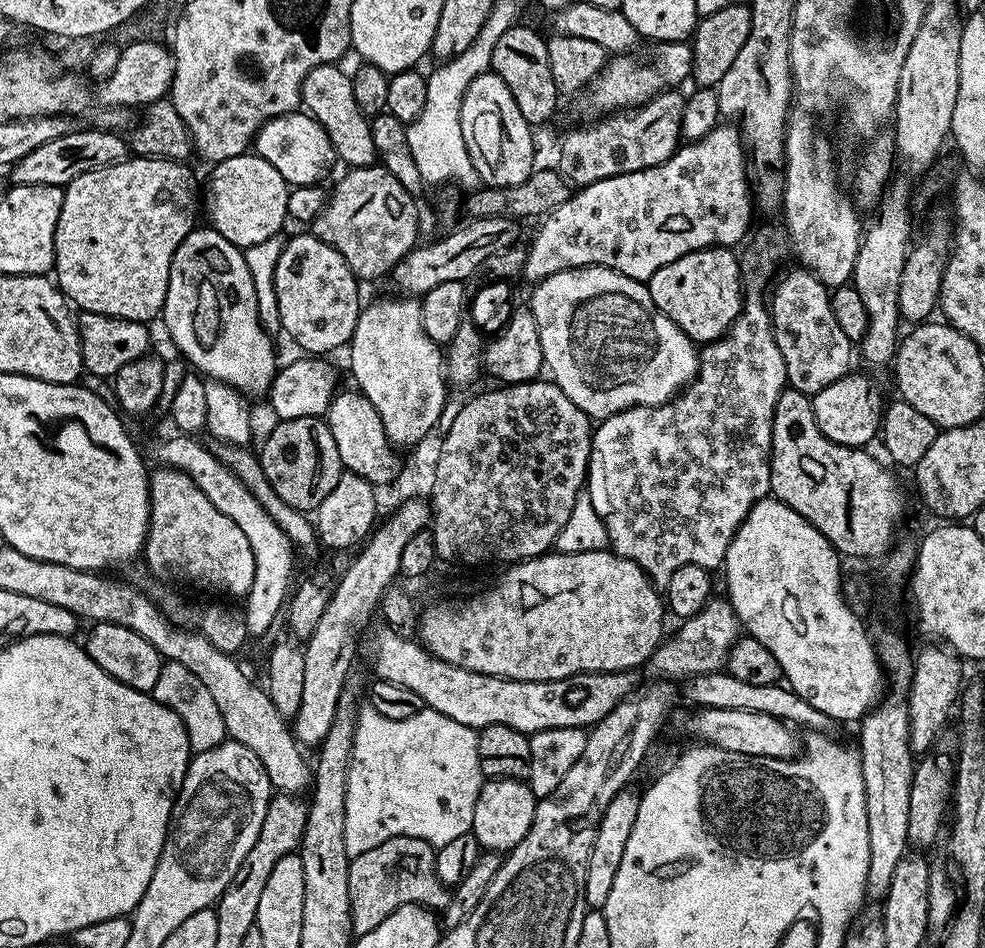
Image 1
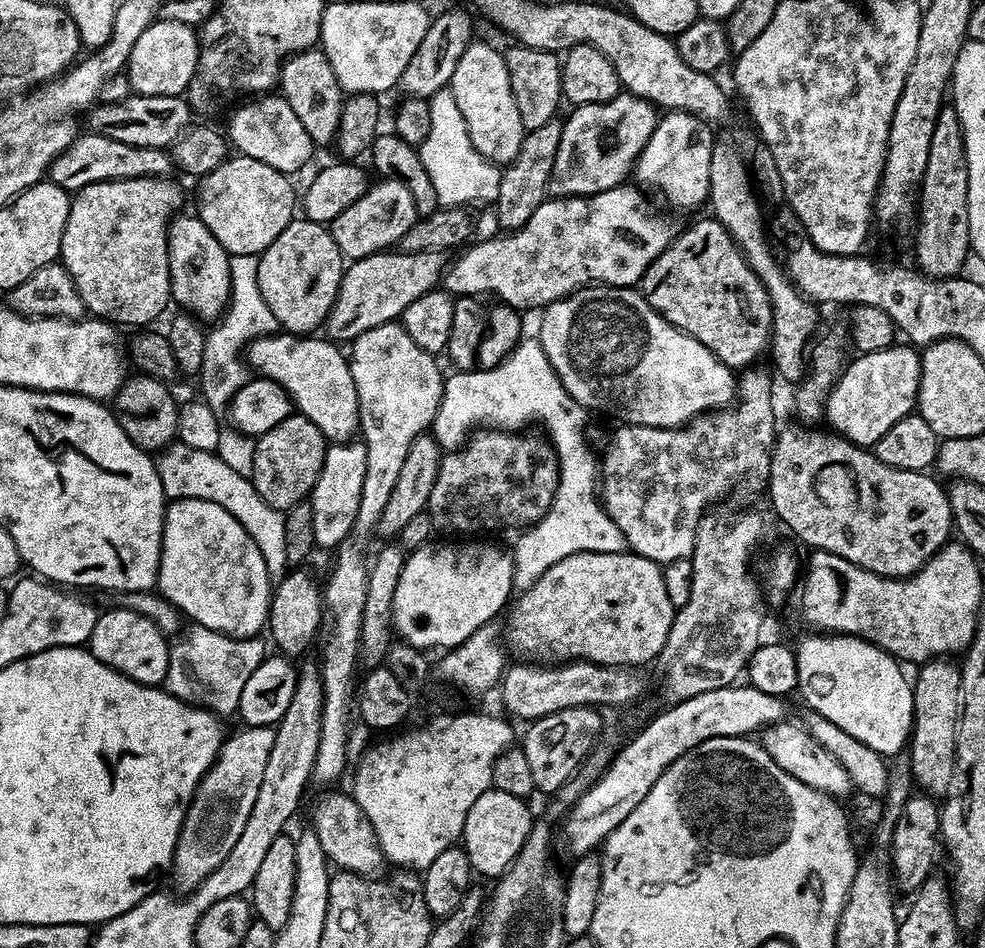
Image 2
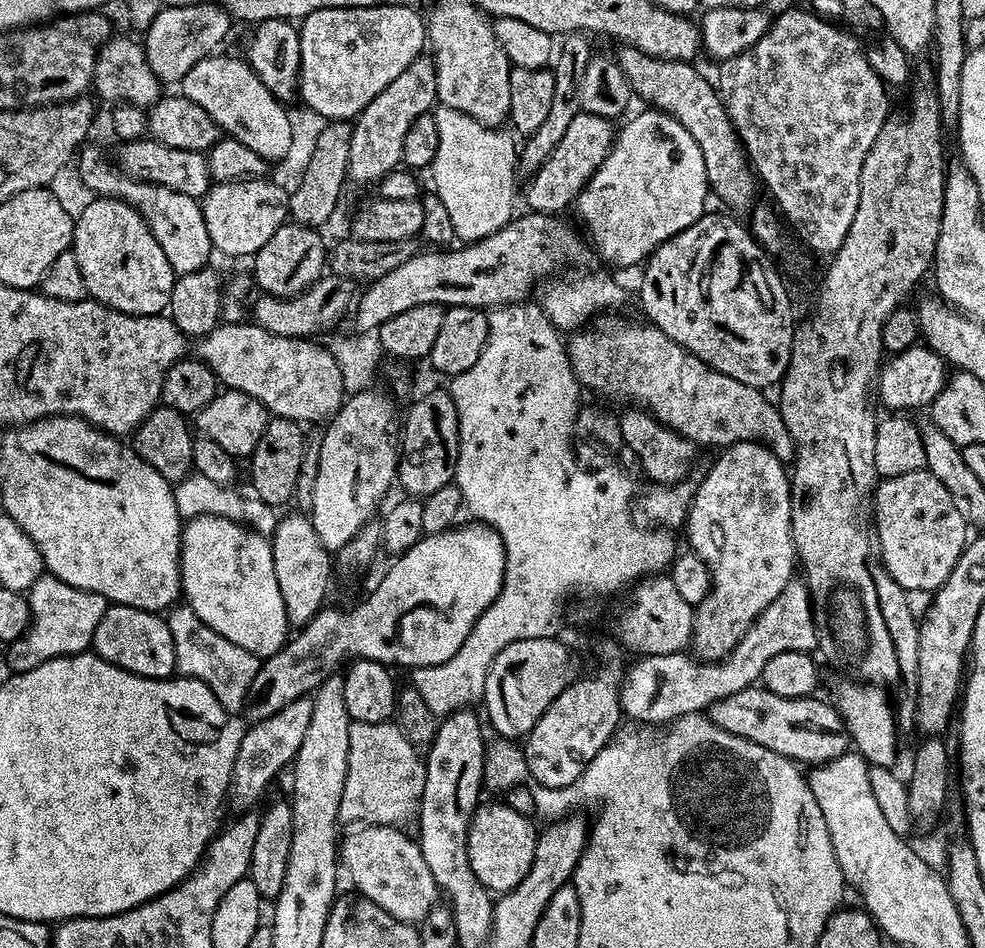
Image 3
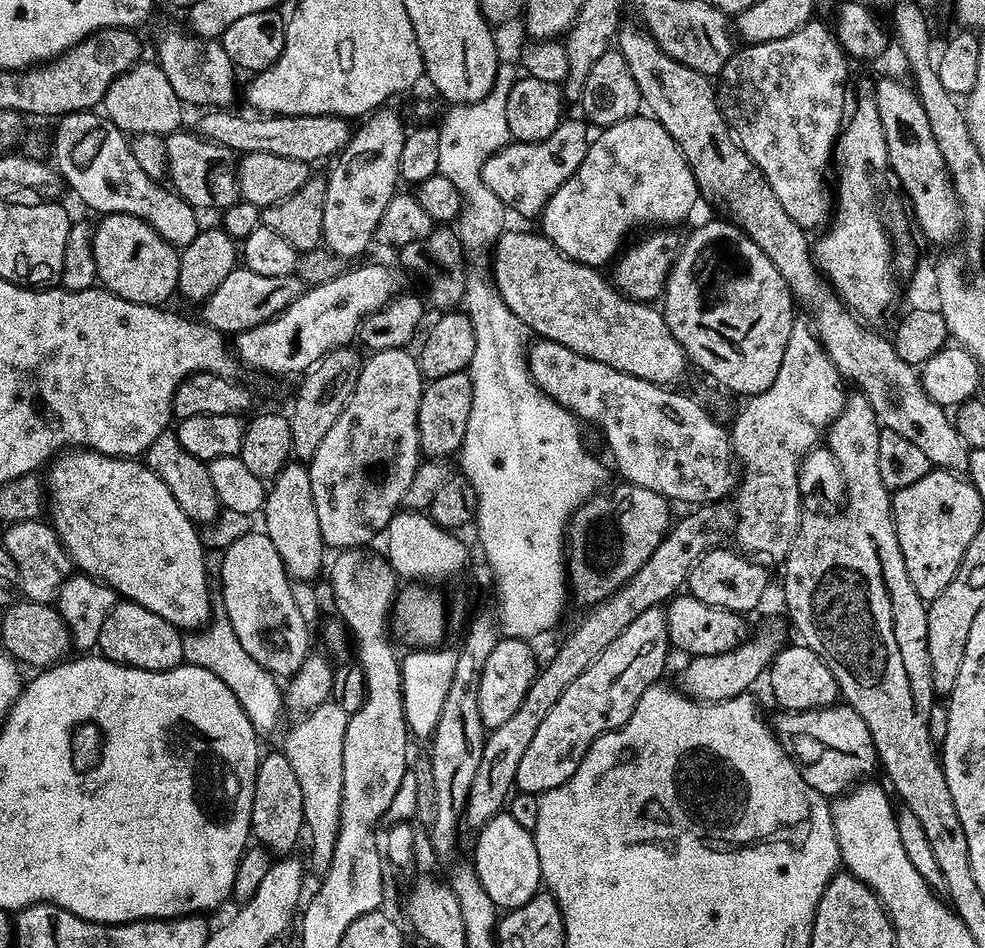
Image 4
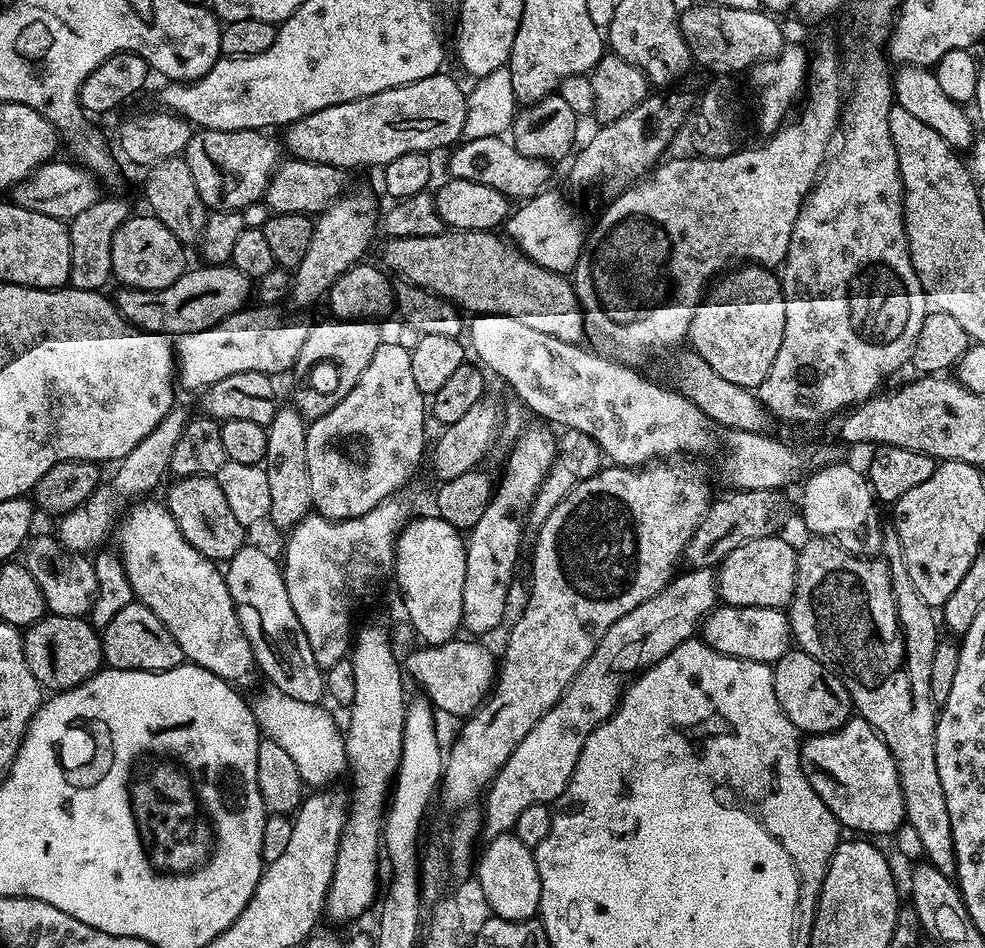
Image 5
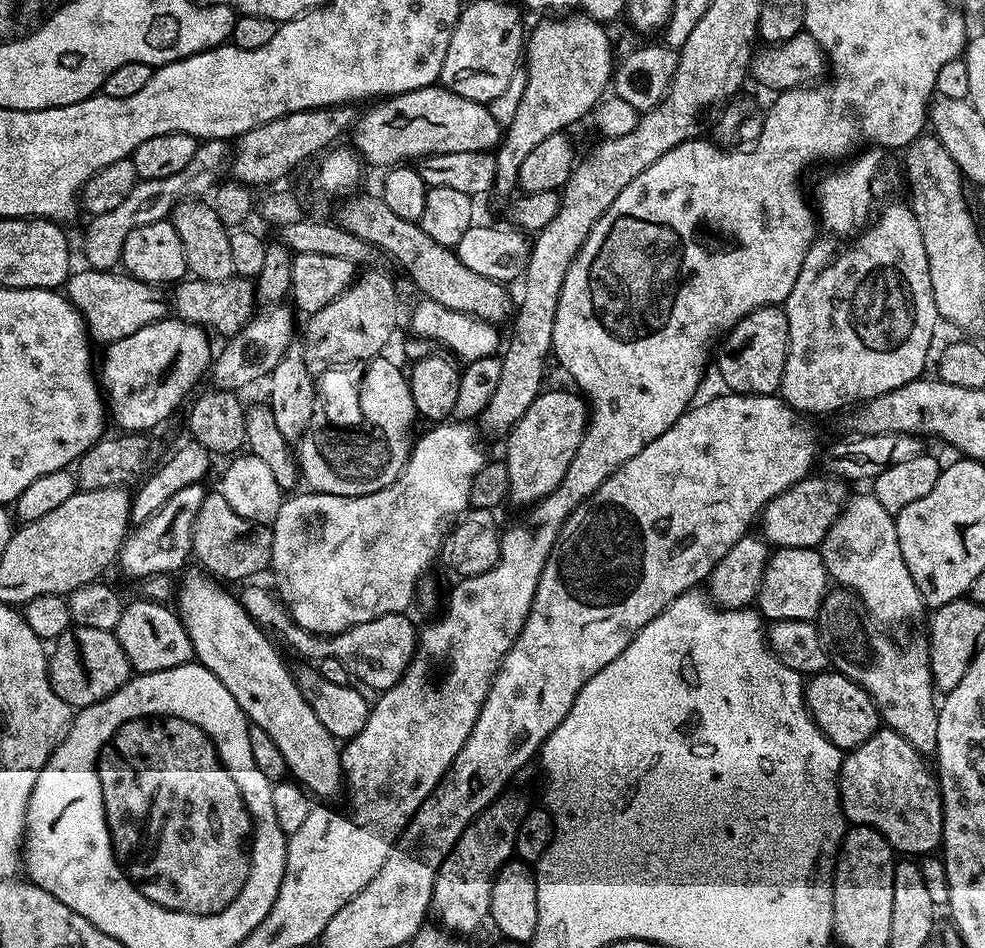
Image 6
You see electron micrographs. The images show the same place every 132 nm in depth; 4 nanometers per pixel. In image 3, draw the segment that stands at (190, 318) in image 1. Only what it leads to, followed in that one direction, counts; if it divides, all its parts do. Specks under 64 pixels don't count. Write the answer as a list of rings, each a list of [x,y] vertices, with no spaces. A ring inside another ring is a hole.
[[[81,147],[78,153],[81,182],[96,196],[109,196],[138,210],[140,217],[150,226],[154,238],[158,238],[158,246],[162,246],[166,262],[170,262],[173,272],[198,271],[209,263],[208,259],[214,256],[214,249],[197,200],[186,194],[178,194],[178,190],[170,190],[166,186],[130,178],[119,164],[104,157],[102,149],[88,147]]]

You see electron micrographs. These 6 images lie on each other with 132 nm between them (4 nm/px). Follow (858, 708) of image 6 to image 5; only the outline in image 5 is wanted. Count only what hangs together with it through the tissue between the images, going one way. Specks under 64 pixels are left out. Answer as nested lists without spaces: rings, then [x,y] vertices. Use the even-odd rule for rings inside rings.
[[[789,650],[772,668],[774,694],[778,694],[778,706],[786,710],[786,718],[802,734],[821,736],[838,730],[854,715],[852,699],[846,686],[824,665],[810,654]]]

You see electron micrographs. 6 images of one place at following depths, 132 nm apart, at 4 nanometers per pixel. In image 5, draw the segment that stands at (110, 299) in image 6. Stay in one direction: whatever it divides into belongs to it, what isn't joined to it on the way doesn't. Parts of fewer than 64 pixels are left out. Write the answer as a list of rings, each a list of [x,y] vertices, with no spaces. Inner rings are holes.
[[[231,263],[201,267],[189,267],[174,283],[162,290],[121,287],[120,293],[114,296],[115,306],[124,321],[132,327],[144,332],[157,332],[169,338],[179,338],[191,332],[206,330],[241,311],[249,303],[254,292],[250,277],[232,267]]]

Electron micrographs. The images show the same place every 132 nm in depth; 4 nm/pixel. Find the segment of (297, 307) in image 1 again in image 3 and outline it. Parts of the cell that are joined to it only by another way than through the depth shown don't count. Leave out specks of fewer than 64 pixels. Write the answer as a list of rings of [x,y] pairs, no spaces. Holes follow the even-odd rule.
[[[295,222],[281,225],[251,261],[255,287],[257,284],[261,293],[285,298],[297,296],[311,288],[326,272],[326,244],[324,248],[324,240],[320,235],[317,229],[304,228]]]

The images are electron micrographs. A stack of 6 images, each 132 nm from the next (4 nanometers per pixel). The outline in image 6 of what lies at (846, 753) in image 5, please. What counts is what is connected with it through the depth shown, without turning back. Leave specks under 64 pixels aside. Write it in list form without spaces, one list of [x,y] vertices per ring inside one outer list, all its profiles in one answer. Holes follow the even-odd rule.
[[[884,726],[866,742],[851,749],[840,761],[840,809],[844,811],[845,821],[852,826],[878,830],[897,853],[904,852],[900,854],[935,853],[941,847],[944,835],[944,806],[940,802],[940,789],[933,773],[931,776],[927,766],[920,761],[920,755],[911,740]]]

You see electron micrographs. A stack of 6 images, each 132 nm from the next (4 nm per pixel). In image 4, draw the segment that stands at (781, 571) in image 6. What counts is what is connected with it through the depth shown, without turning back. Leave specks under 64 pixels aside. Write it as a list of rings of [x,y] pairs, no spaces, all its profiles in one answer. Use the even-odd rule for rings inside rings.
[[[711,548],[698,558],[698,562],[694,562],[688,575],[686,592],[698,598],[698,602],[706,602],[706,606],[722,606],[731,612],[749,614],[759,606],[768,588],[768,572],[764,569],[767,567],[759,559],[749,558],[745,553],[729,548]]]

